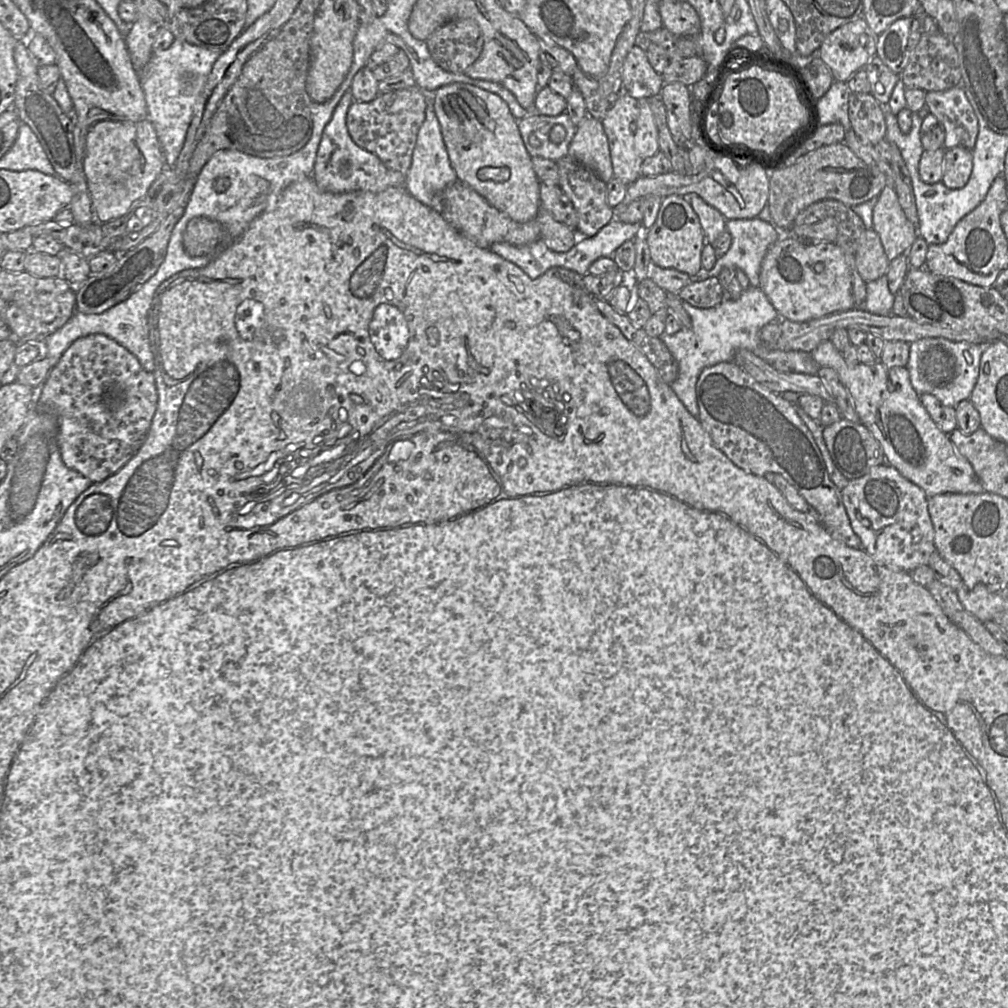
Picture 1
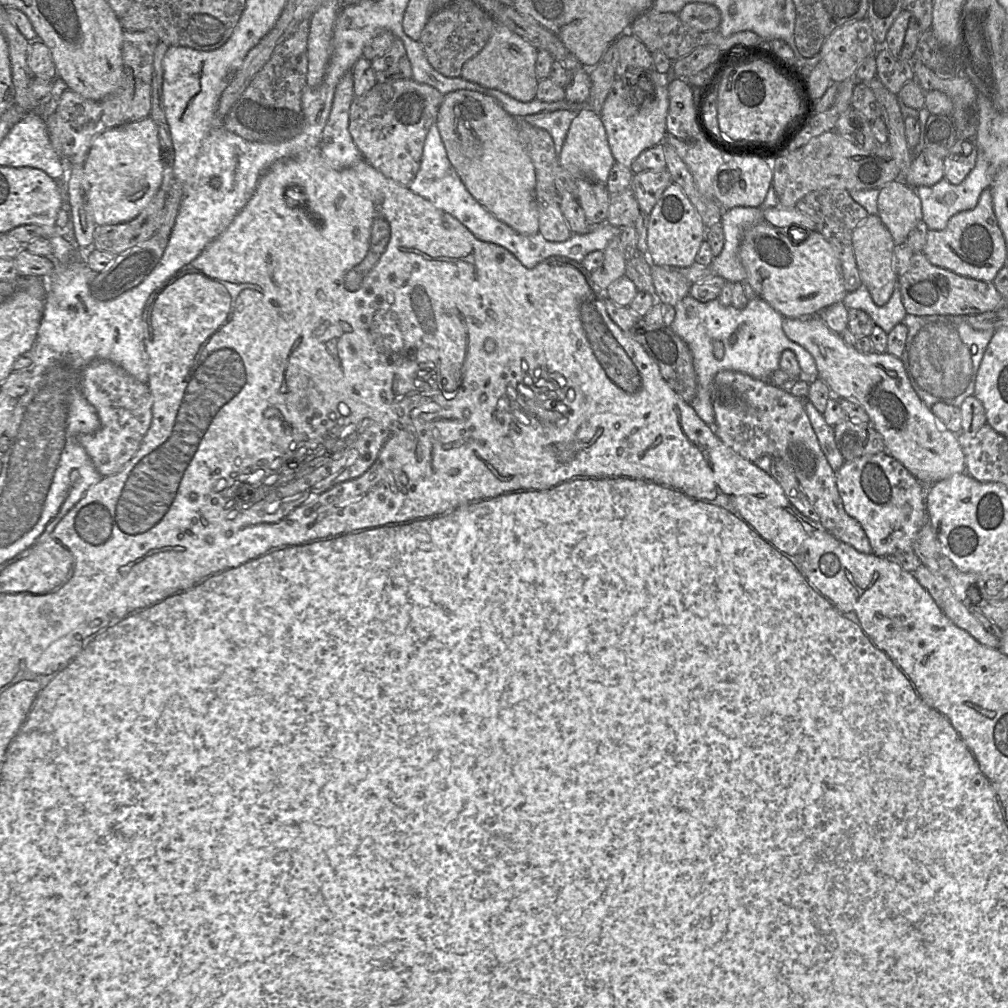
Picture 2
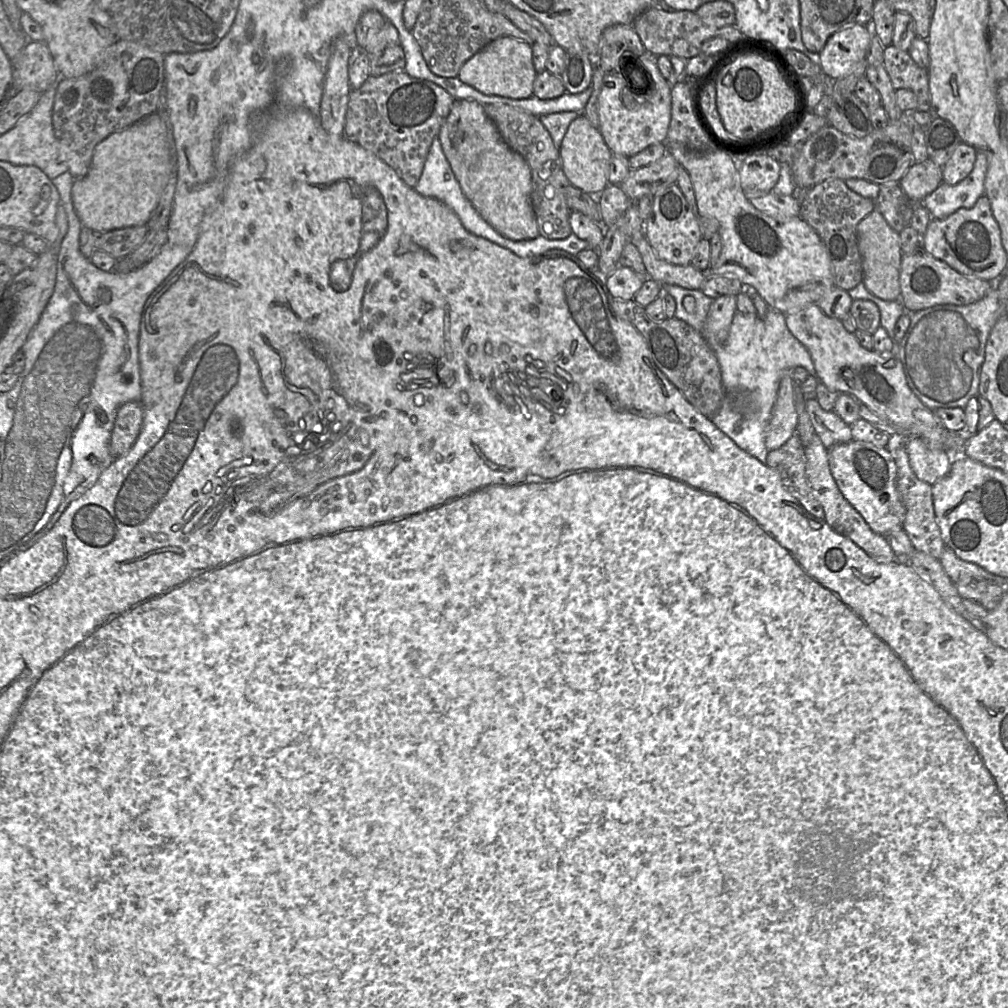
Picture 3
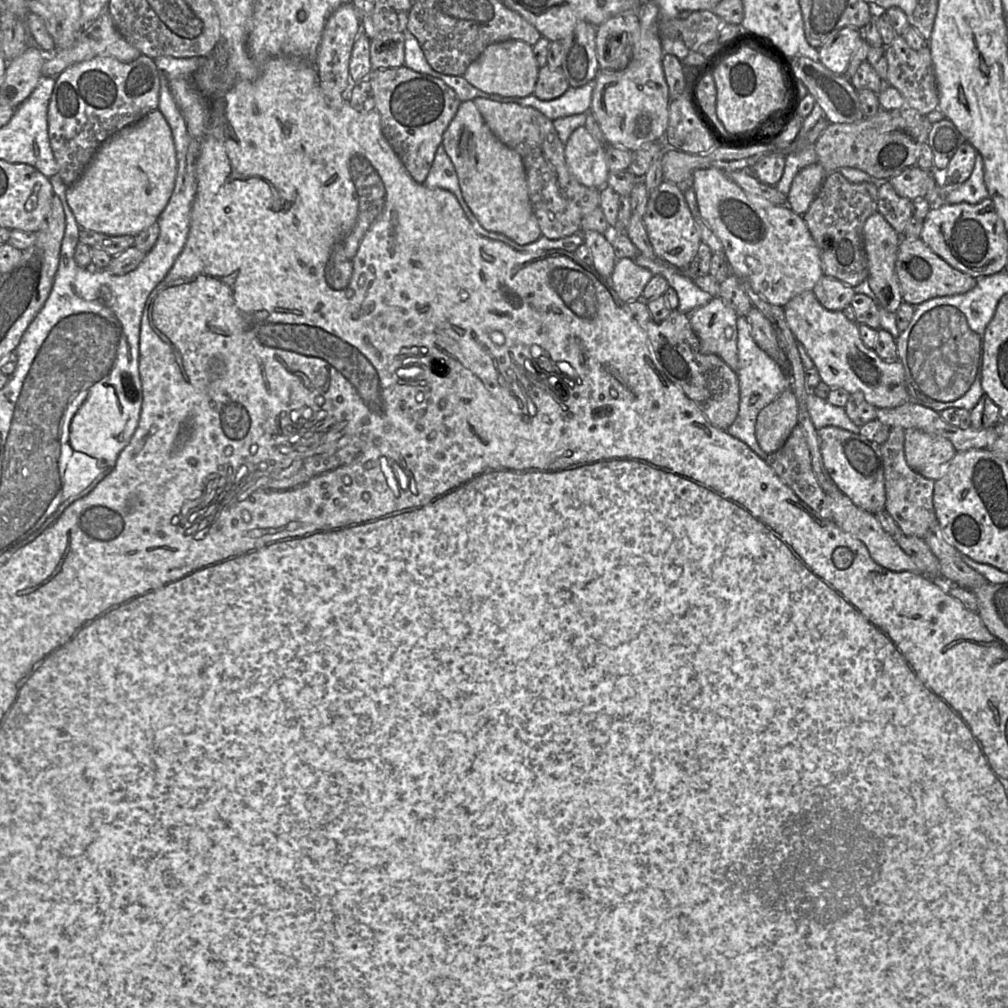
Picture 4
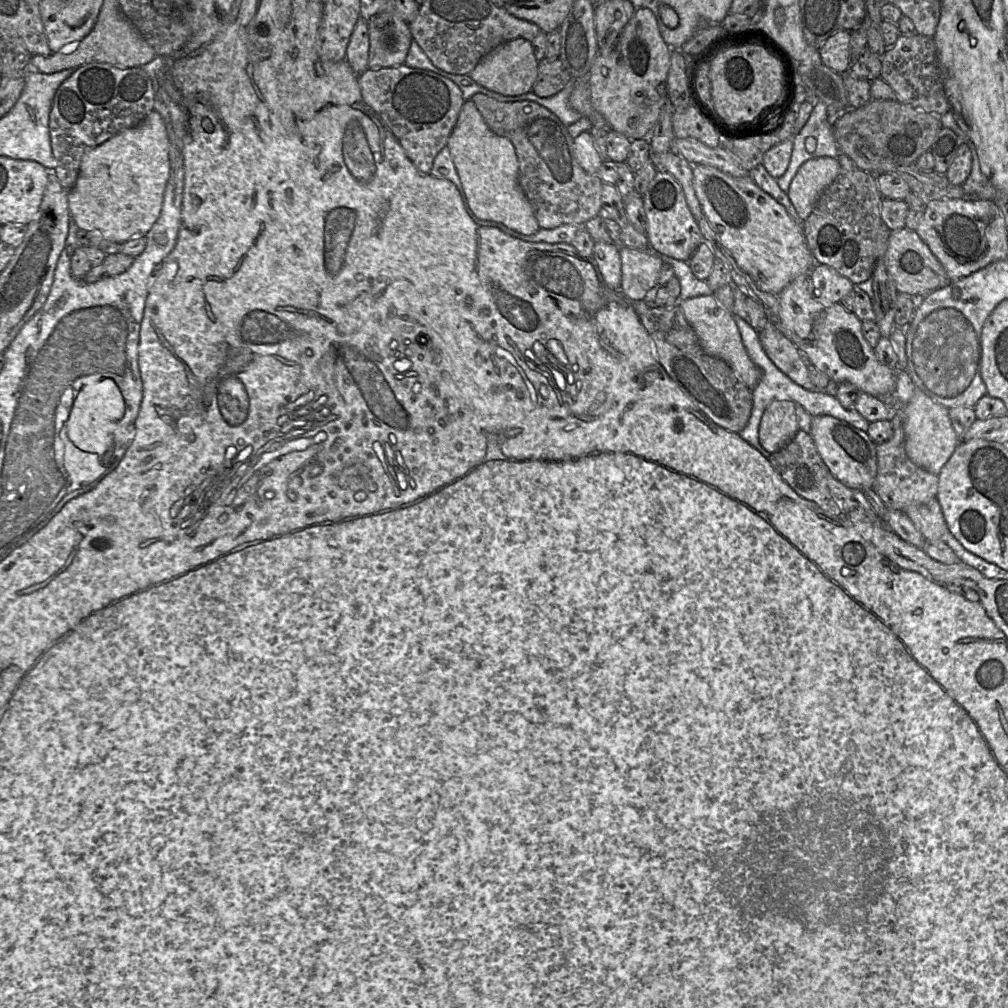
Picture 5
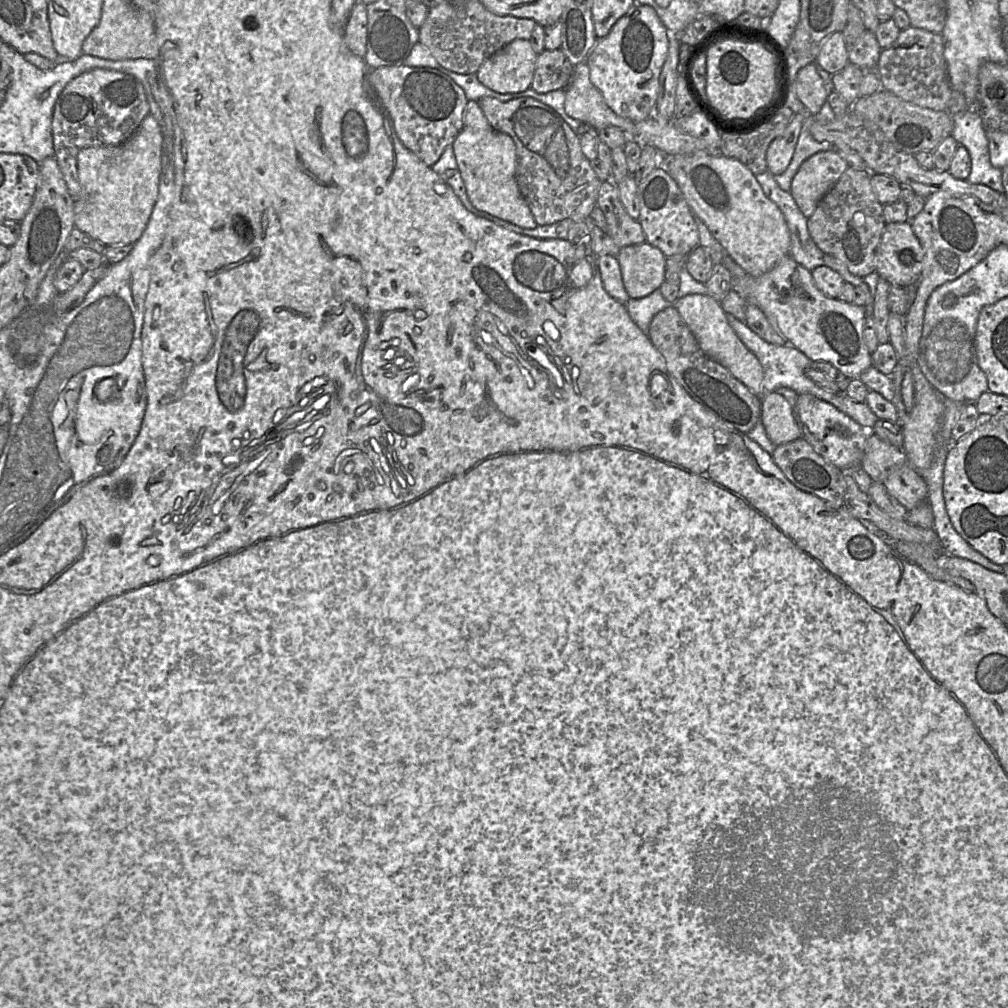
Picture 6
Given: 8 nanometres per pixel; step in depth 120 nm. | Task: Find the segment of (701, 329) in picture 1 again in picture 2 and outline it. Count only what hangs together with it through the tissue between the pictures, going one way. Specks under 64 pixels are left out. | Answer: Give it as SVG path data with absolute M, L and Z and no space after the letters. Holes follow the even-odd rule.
M687 295L674 308L675 319L670 328L688 344L693 355L698 380L697 395L689 404L699 418L713 429L715 416L711 394L714 378L720 371L741 372L753 378L767 381L776 370L780 369L779 362L782 352L790 350L798 360L801 369L800 378L818 378L818 369L813 356L786 336L782 328L784 317L758 296L749 300L744 309L737 309L733 305L722 305L718 299L700 302ZM688 307L694 308L694 317L687 315ZM716 341L721 342L724 347L721 359L714 355L713 345Z

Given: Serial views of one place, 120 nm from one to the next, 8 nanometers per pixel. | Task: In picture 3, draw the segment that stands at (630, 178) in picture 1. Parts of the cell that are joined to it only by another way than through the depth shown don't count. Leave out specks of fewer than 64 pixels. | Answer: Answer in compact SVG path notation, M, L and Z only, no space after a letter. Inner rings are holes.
M645 51L640 56L639 62L642 65L641 69L649 72L647 73L648 86L643 87L647 83L638 76L640 72L637 68L633 67L639 64L632 63L625 68L622 74L605 75L598 97L599 131L613 154L628 158L652 144L665 143L671 118L671 85L659 71L657 56ZM637 82L641 82L641 86L633 86L633 83ZM626 87L632 88L633 95L636 96L634 99L628 99L635 104L635 109L628 109L622 101L622 91Z

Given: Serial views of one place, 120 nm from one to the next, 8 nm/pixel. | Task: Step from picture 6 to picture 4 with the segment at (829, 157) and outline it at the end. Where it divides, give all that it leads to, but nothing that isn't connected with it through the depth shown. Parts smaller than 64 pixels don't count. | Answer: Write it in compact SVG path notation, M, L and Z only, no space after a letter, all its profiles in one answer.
M819 163L810 164L800 170L787 195L790 209L803 216L817 196L826 176L827 172Z

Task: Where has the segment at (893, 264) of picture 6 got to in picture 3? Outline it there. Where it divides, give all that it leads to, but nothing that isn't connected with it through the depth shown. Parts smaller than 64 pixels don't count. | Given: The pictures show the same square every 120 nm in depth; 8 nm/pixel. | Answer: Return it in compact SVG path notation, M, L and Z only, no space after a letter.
M919 247L909 255L903 255L900 269L901 302L906 311L917 312L940 304L969 305L981 300L993 287L991 282L966 277L944 261L935 258Z

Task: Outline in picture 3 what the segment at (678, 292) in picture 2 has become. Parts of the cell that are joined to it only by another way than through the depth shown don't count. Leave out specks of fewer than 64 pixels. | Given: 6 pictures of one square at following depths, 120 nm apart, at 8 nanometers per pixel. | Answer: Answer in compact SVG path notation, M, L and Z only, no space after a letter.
M645 236L632 241L638 249L648 276L660 285L677 285L689 290L701 290L706 275L692 265L675 265L660 259Z

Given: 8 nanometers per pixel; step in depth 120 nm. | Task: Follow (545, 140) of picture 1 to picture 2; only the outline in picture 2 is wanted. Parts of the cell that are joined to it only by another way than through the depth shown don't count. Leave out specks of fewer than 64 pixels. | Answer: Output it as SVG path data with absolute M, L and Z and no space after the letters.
M555 110L552 112L530 114L522 119L535 127L546 130L552 136L555 151L559 157L570 125L578 112L579 111Z

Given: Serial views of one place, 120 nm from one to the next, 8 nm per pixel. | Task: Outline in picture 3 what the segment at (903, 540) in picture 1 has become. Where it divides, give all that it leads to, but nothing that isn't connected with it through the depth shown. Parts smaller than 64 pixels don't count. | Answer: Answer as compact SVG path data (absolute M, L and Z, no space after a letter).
M850 440L827 449L831 474L844 498L861 514L872 531L882 536L899 529L905 508L896 488L897 466L886 448Z

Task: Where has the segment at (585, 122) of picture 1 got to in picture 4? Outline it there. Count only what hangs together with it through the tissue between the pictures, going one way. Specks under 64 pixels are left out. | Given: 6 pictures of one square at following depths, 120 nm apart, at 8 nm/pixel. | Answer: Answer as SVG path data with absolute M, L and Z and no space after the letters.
M585 126L578 127L570 135L565 144L565 160L569 172L580 184L595 189L601 189L606 184L609 175L606 146L598 142Z

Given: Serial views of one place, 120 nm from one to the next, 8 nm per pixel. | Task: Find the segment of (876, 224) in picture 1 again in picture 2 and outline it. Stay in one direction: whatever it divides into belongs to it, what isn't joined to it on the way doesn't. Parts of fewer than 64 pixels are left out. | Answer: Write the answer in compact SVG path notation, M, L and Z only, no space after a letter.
M903 180L880 188L878 213L896 245L908 239L909 233L923 219L922 203L915 188Z

